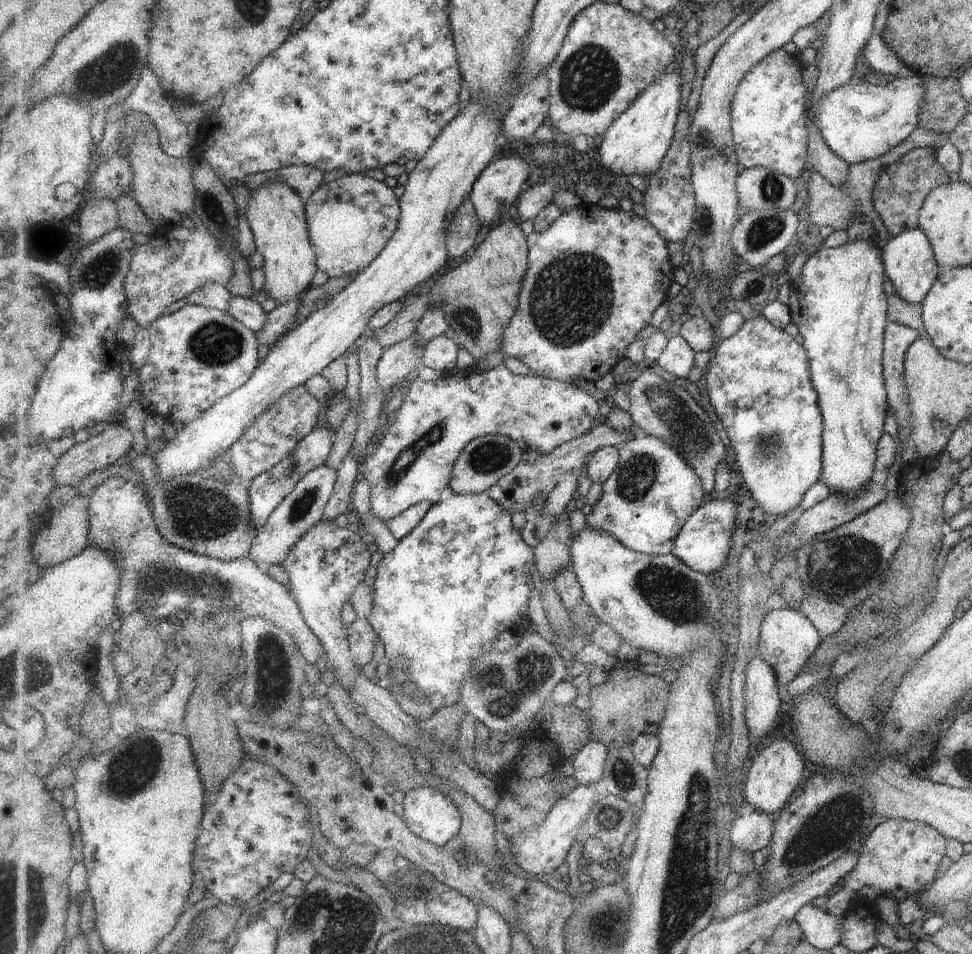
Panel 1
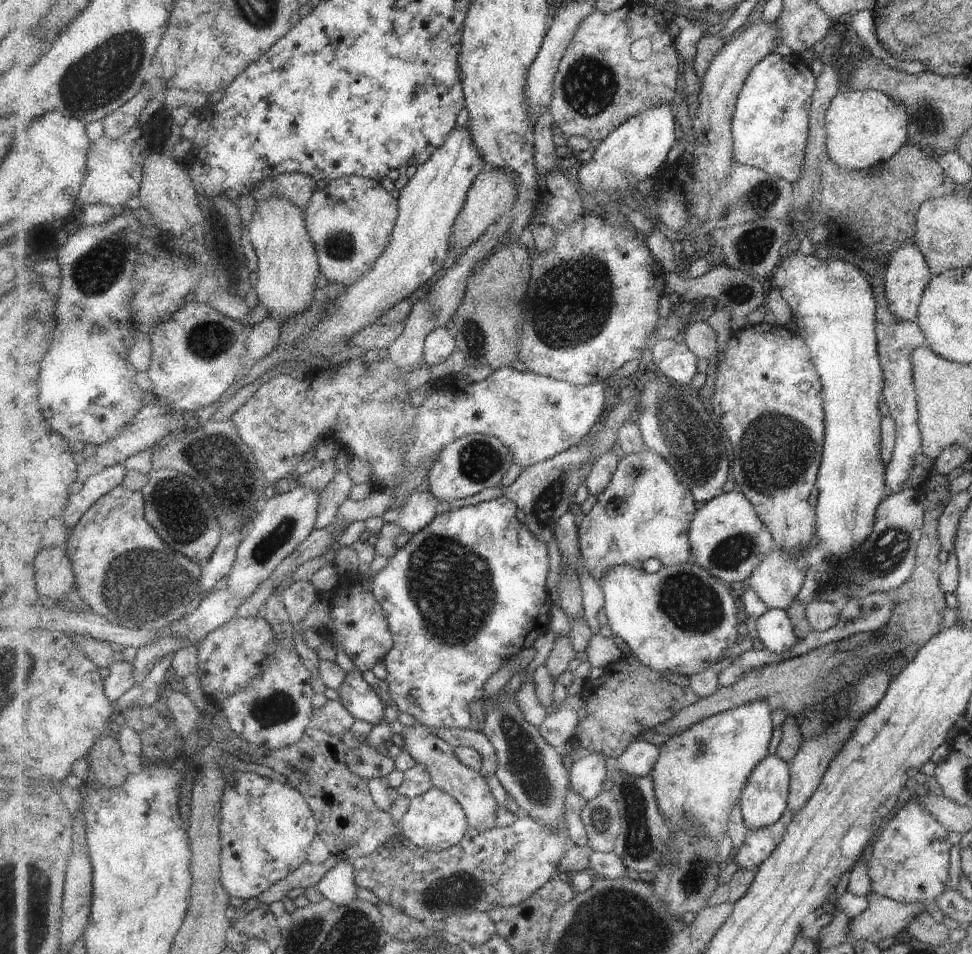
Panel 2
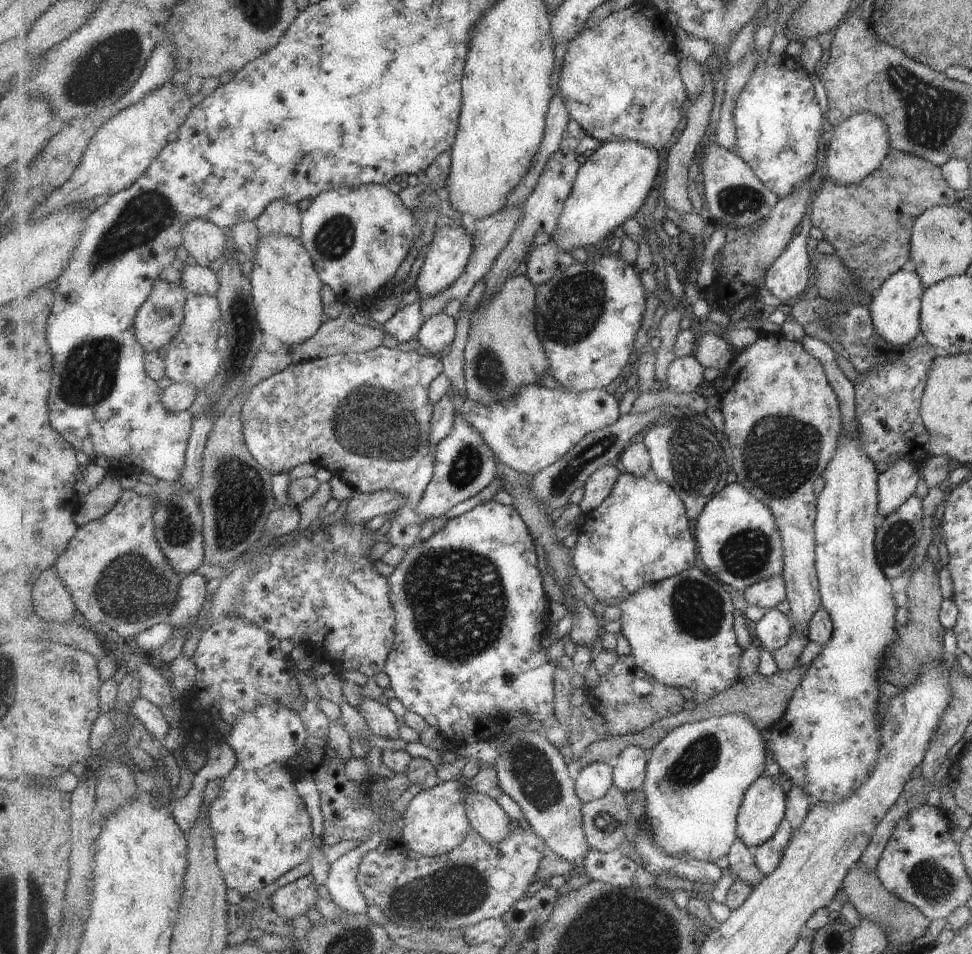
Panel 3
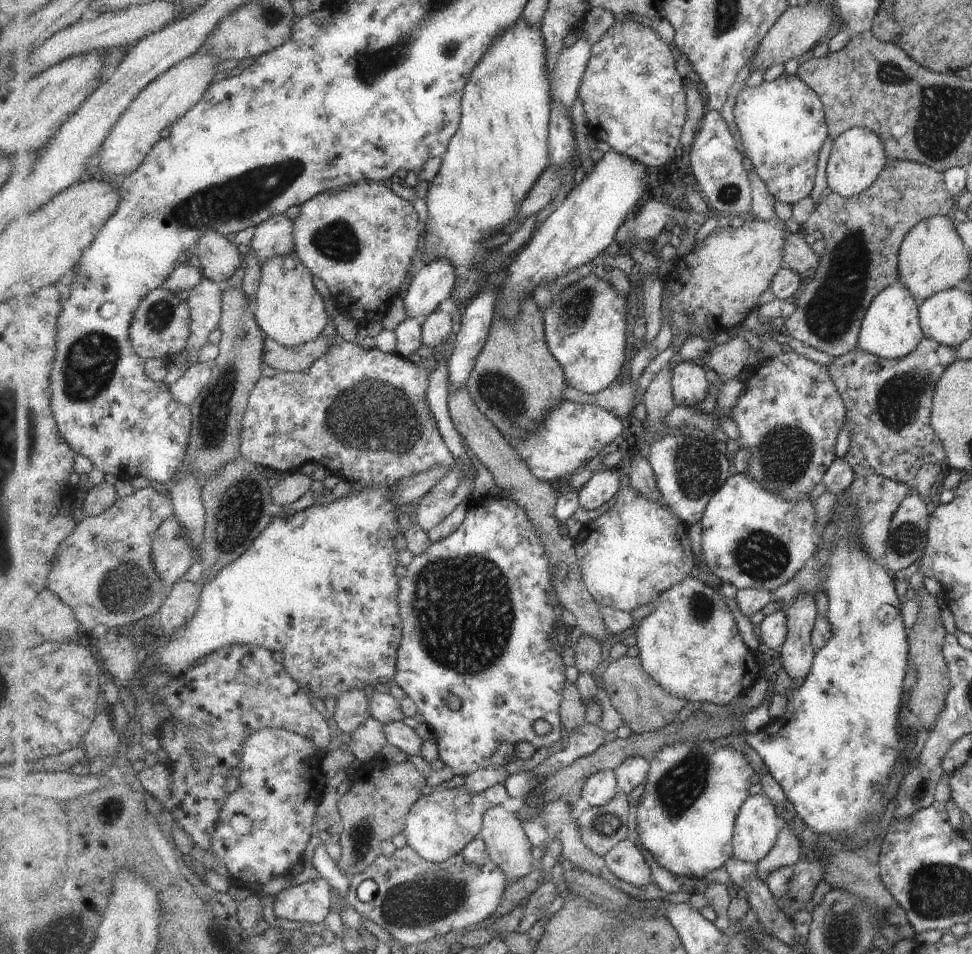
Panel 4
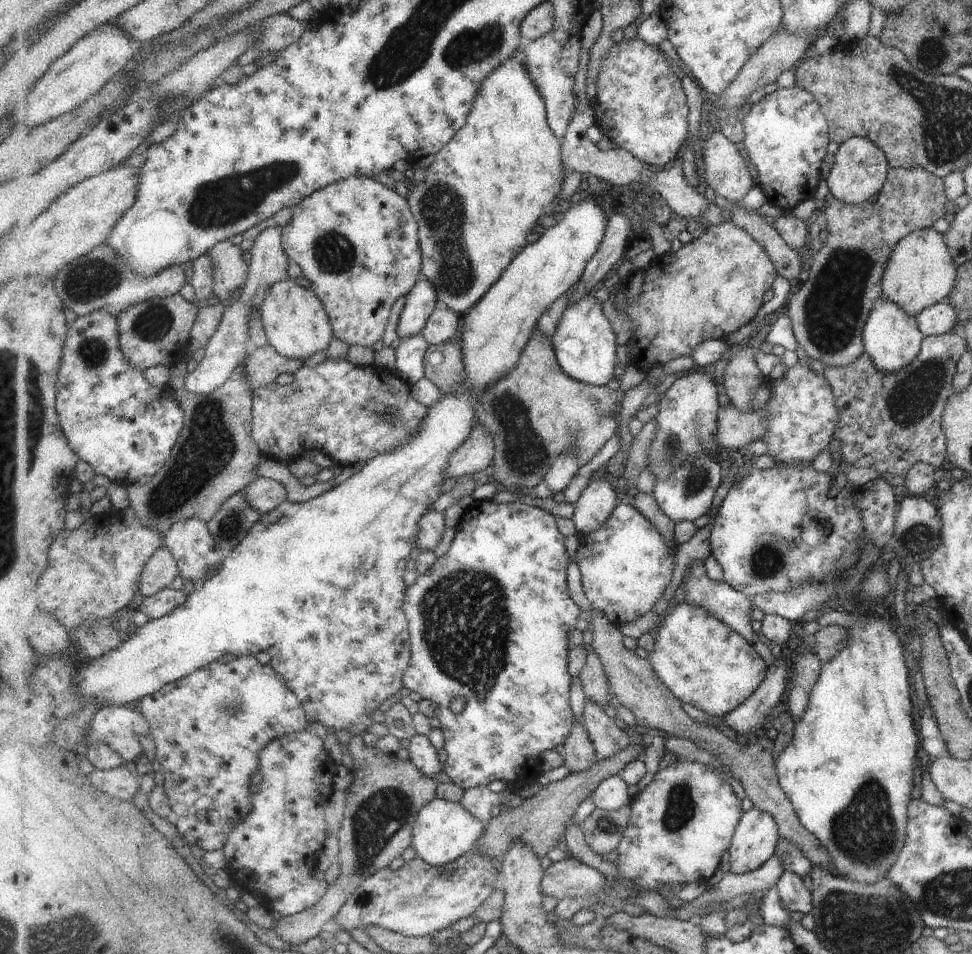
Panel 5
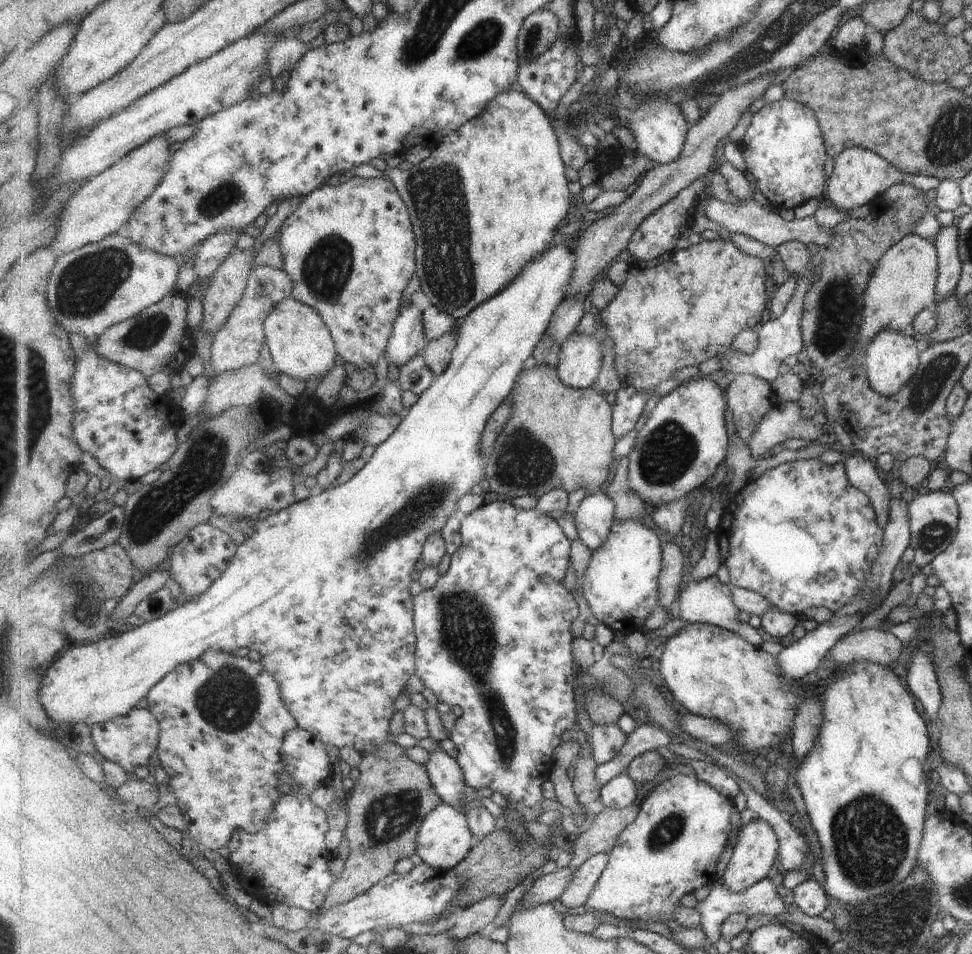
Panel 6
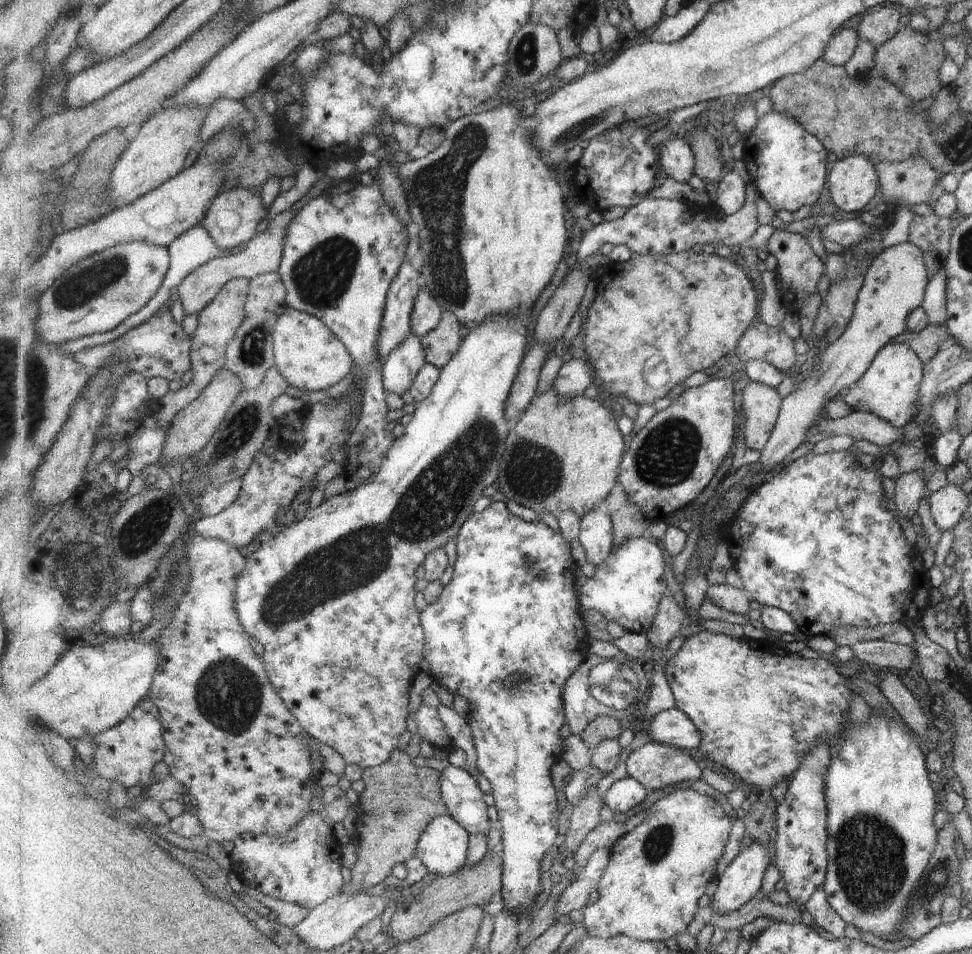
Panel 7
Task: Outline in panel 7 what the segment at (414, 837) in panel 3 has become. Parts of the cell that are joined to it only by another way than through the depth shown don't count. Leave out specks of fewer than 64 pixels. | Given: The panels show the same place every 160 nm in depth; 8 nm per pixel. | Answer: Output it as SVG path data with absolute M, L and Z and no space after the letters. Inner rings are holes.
M450 814L438 816L423 833L416 856L429 872L454 875L468 864L470 835Z

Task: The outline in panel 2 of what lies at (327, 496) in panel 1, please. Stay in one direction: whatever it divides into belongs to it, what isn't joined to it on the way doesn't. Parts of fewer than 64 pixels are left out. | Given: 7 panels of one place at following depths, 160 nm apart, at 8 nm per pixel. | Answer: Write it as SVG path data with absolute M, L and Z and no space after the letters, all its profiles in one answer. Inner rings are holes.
M300 483L289 492L269 495L263 503L259 518L255 520L255 526L245 534L239 546L237 560L228 576L229 586L209 594L199 606L190 610L187 618L176 621L169 628L189 642L199 642L230 622L233 616L237 616L239 606L251 598L260 588L261 582L265 582L277 570L277 566L293 554L297 546L305 542L311 531L315 530L315 522L319 516L319 498L321 492L315 492Z

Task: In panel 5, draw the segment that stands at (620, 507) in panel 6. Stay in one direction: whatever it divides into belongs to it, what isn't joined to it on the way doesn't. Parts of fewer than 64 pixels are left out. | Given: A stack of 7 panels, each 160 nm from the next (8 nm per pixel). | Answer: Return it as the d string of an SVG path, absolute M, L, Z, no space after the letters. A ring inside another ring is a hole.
M653 416L641 431L633 438L631 452L627 458L627 480L637 480L637 476L648 468L648 454L653 439L656 437L656 416Z

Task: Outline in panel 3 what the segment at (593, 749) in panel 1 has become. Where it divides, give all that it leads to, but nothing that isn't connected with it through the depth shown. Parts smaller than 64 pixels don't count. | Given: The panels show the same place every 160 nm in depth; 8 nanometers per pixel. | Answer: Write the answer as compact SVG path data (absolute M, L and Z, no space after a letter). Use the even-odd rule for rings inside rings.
M593 763L577 772L576 793L583 804L602 799L615 785L611 763Z

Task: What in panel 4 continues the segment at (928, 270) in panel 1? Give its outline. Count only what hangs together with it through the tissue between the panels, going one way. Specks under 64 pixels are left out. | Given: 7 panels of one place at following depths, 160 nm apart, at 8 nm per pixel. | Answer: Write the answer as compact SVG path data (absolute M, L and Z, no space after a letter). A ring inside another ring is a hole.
M899 281L878 292L862 319L857 348L889 360L899 360L913 352L923 337L918 321L918 305Z

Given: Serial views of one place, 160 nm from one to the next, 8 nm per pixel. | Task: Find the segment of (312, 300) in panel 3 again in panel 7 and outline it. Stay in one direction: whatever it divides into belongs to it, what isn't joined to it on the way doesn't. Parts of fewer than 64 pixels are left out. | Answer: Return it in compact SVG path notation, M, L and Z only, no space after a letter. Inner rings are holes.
M291 307L279 317L273 342L277 370L301 391L327 390L345 380L356 366L346 344L319 317Z

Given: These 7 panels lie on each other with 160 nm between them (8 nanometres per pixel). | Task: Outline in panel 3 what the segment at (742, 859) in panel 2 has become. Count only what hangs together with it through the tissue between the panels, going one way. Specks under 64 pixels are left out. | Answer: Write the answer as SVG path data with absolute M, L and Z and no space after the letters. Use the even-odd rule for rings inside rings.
M785 818L779 825L777 834L769 842L753 849L756 865L763 875L769 876L781 866L793 834L793 827L789 820Z

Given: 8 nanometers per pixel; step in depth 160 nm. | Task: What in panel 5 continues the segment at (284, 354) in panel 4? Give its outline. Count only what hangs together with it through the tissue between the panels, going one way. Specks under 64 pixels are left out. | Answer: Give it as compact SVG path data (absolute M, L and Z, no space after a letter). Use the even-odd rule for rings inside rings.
M270 344L265 348L253 348L251 356L244 364L244 372L246 379L255 390L257 387L274 383L277 376L281 376L285 372L294 374L304 366L303 361L284 357Z

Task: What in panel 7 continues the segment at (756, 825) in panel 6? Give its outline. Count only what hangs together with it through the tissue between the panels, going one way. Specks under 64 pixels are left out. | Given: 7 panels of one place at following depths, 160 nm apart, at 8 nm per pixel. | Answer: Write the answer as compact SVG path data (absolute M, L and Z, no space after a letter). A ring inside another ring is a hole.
M754 842L748 849L739 852L724 873L717 878L718 889L715 891L714 897L711 898L709 906L719 914L727 914L738 911L745 906L759 891L762 890L764 876L769 868L771 860L767 848L763 848L761 844Z

